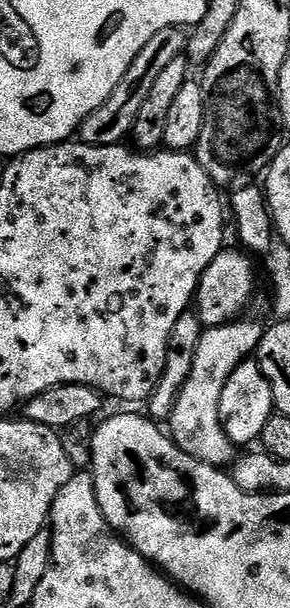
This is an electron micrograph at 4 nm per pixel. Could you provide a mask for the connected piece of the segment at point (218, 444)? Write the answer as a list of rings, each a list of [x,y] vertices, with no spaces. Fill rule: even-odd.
[[[238,318],[232,324],[205,328],[202,331],[191,374],[187,382],[183,382],[183,390],[179,390],[179,398],[167,421],[168,435],[177,449],[185,452],[190,459],[216,470],[224,469],[224,464],[232,465],[235,452],[235,446],[227,438],[221,425],[219,398],[223,398],[223,386],[227,386],[227,378],[231,378],[234,370],[240,364],[246,363],[261,345],[262,325],[259,326],[249,319]]]

